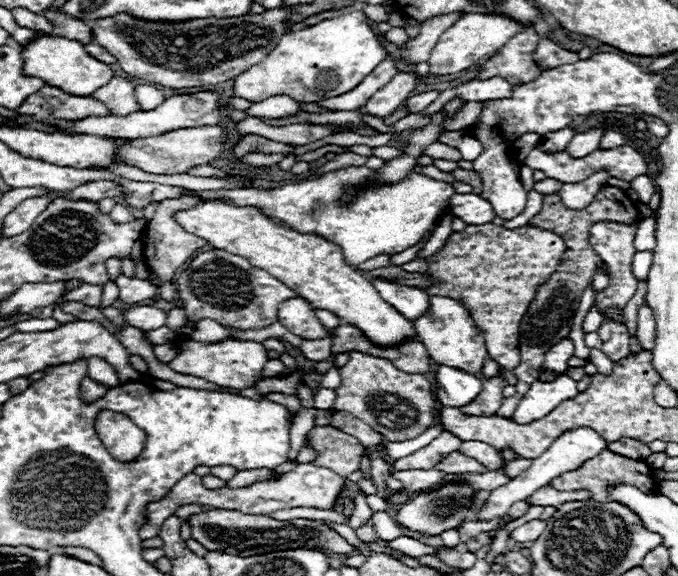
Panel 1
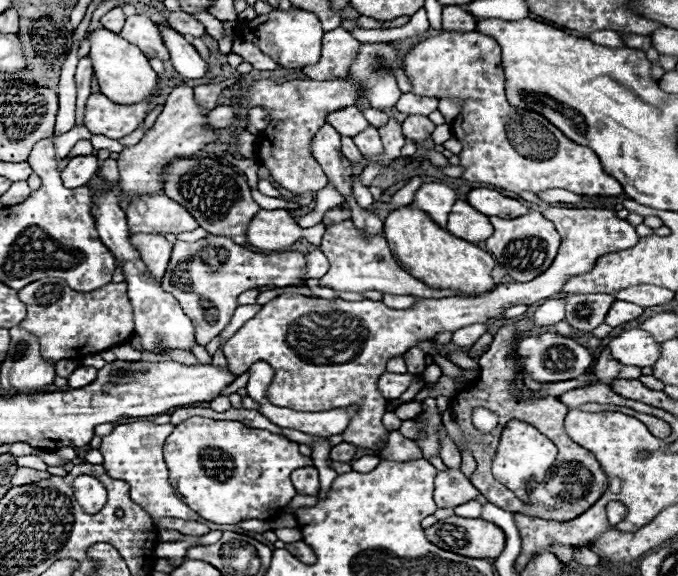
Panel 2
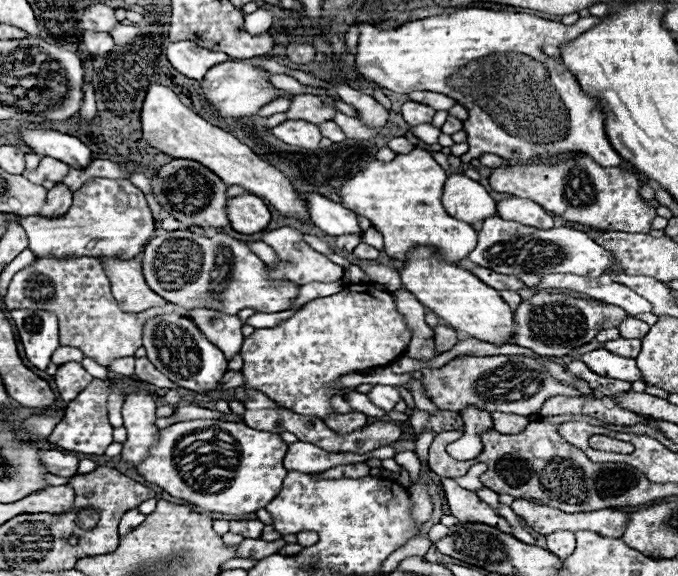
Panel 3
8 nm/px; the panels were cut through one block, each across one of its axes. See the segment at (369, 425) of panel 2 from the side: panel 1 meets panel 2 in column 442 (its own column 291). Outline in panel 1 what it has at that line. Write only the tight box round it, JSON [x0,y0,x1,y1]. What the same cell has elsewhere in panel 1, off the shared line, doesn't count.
[278,298,326,340]

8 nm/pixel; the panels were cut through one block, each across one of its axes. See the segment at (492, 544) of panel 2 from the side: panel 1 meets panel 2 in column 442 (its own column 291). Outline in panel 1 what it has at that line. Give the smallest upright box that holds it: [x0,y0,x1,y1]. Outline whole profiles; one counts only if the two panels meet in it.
[188,510,356,556]

